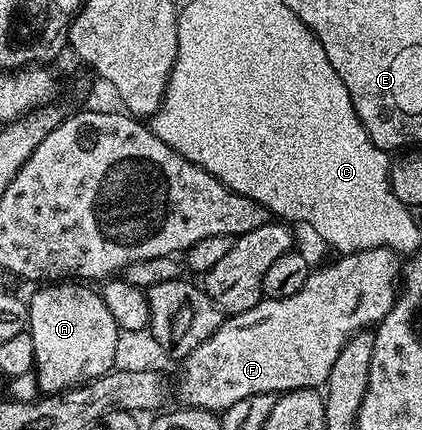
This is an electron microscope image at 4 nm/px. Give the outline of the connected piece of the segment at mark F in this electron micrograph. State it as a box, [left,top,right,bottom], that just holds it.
[174,247,402,413]

